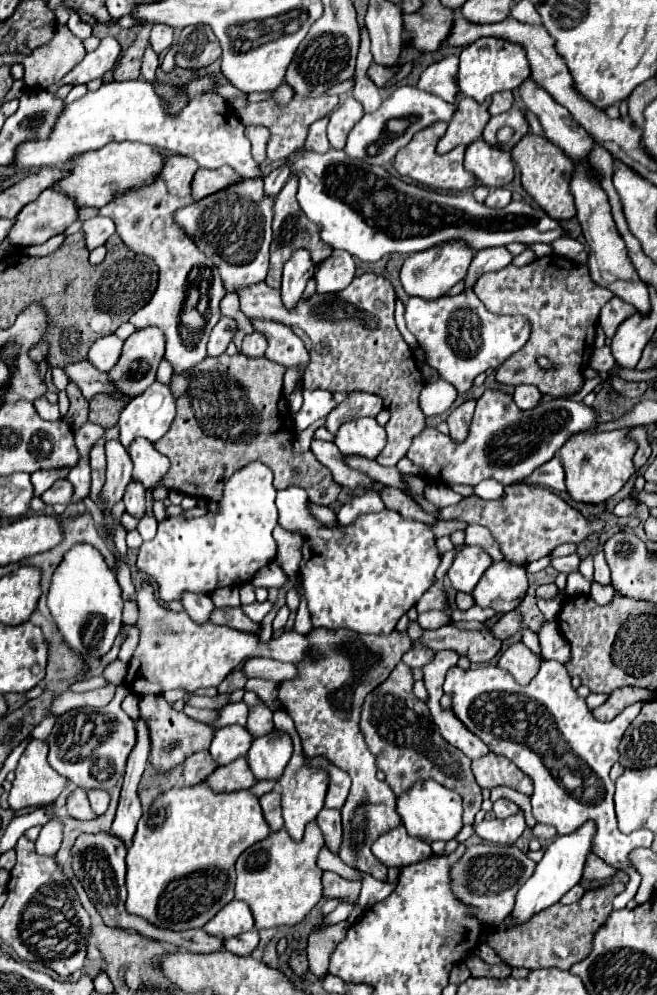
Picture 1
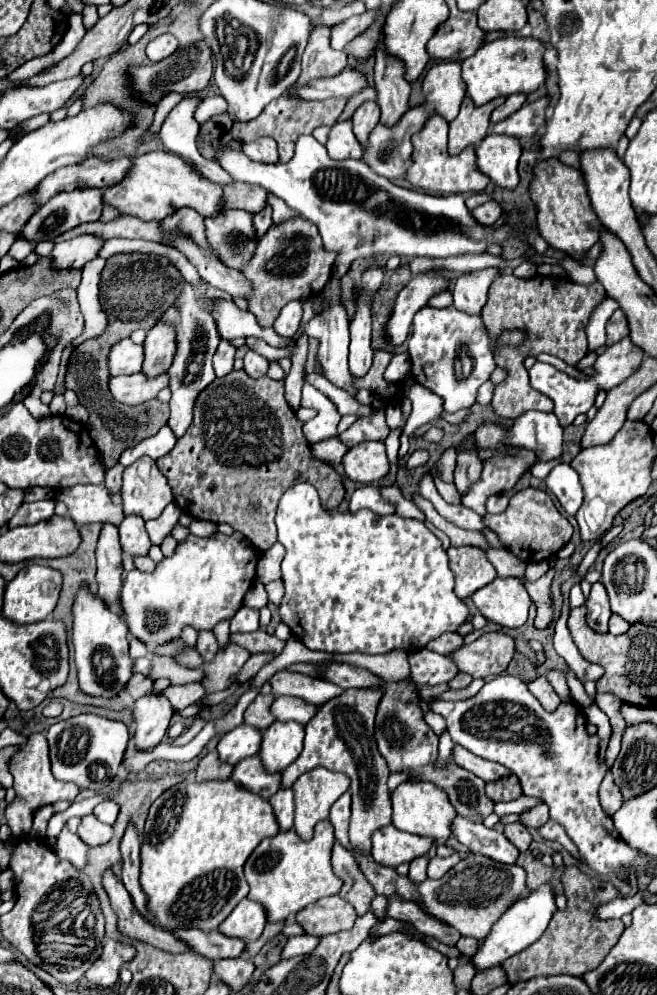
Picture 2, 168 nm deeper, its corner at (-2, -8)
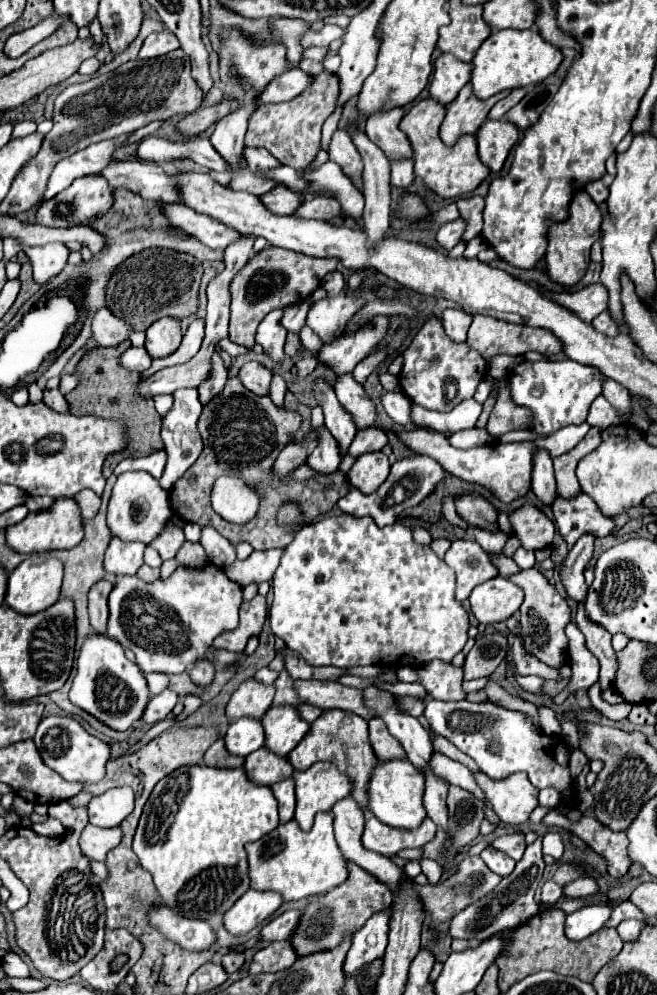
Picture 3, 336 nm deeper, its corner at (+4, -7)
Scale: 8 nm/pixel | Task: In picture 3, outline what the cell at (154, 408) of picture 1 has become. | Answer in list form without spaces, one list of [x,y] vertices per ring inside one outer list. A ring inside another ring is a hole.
[[[156,450],[148,456],[142,456],[142,458],[126,458],[122,460],[116,468],[114,468],[114,474],[122,474],[122,472],[128,472],[128,470],[146,470],[150,472],[154,478],[160,478],[162,472],[164,472],[164,464],[166,464],[166,452],[164,450]]]

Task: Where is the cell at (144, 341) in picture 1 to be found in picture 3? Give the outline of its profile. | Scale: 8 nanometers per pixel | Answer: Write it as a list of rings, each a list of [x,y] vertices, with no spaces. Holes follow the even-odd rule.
[[[162,318],[154,322],[146,330],[146,352],[150,358],[166,358],[174,354],[180,346],[182,332],[180,332],[180,322],[174,318]]]

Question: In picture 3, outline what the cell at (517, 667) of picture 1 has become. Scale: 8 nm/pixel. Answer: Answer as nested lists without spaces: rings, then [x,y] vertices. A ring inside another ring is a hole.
[[[538,706],[538,718],[540,718],[540,726],[544,732],[550,732],[550,736],[560,736],[562,728],[560,722],[556,720],[556,712],[548,706]]]

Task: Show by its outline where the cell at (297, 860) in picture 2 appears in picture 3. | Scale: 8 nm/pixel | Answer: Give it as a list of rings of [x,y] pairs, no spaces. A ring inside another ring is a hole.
[[[322,812],[316,816],[310,832],[302,832],[296,820],[280,824],[270,834],[258,842],[246,844],[248,868],[250,868],[250,888],[258,892],[278,892],[284,902],[302,900],[314,894],[324,894],[338,884],[346,882],[348,870],[346,860],[340,854],[340,848],[332,832],[332,812]]]

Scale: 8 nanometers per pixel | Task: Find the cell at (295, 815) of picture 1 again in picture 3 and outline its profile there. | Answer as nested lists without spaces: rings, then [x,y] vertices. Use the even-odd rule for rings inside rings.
[[[316,762],[304,772],[292,774],[296,782],[296,814],[298,826],[308,832],[318,812],[330,810],[338,800],[350,794],[348,776],[340,774],[330,762]]]

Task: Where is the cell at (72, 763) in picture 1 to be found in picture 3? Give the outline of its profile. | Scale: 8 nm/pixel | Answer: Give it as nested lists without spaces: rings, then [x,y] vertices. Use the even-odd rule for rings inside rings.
[[[46,716],[34,734],[36,748],[46,766],[58,772],[68,782],[100,782],[106,776],[106,764],[110,760],[110,744],[88,734],[82,724],[70,716]]]

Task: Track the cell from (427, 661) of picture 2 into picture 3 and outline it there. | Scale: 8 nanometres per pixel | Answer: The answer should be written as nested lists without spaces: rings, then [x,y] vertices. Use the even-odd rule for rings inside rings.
[[[432,660],[424,666],[414,668],[420,684],[428,690],[432,698],[440,700],[462,700],[466,694],[462,692],[462,668],[444,660]]]

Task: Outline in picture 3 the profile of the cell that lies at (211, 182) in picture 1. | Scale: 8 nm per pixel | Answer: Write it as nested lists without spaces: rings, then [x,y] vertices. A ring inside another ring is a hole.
[[[276,186],[270,192],[260,196],[260,202],[274,214],[290,214],[294,212],[294,208],[302,202],[300,196],[294,196],[294,192],[290,192],[288,188]]]

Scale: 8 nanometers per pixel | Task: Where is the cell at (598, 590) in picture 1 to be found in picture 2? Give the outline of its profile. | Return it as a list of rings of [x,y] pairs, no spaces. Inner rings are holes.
[[[612,615],[612,619],[610,619],[610,633],[612,635],[622,635],[622,633],[626,633],[630,629],[630,623],[626,623],[622,617],[618,617],[618,615]]]

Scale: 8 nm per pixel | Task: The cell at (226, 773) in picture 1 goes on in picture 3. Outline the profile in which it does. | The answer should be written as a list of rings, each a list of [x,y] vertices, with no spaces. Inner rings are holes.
[[[260,748],[252,754],[248,754],[242,768],[248,774],[248,778],[258,786],[272,786],[272,784],[292,776],[290,762],[278,760],[278,756],[270,756],[270,752],[266,752],[266,748]]]

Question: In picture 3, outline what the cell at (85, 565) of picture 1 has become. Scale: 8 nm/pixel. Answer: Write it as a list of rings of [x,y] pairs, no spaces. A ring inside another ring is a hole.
[[[90,632],[76,660],[76,676],[70,688],[70,702],[90,712],[110,728],[128,730],[128,728],[134,728],[134,724],[140,720],[142,708],[146,706],[148,698],[150,698],[150,692],[148,692],[144,674],[134,662],[130,662],[124,656],[122,644],[106,634]]]

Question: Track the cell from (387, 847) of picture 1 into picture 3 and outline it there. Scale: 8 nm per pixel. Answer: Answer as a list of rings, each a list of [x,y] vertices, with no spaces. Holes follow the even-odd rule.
[[[378,818],[366,822],[362,844],[366,850],[378,852],[382,856],[396,856],[404,848],[424,848],[436,836],[436,826],[432,820],[424,820],[422,828],[416,830],[398,830],[382,824]]]

